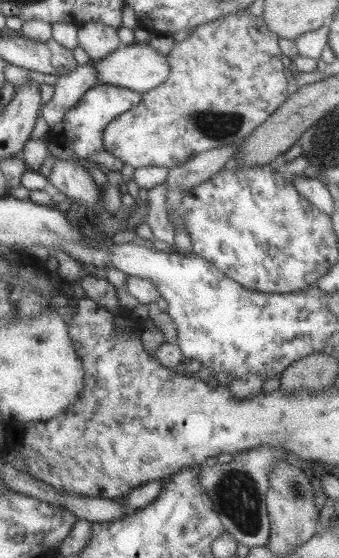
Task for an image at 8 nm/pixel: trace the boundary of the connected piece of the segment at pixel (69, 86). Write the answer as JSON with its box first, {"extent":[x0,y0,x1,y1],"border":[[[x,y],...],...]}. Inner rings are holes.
{"extent":[40,61,96,127],"border":[[[89,61],[85,65],[77,65],[69,75],[59,76],[54,84],[54,95],[51,100],[41,106],[40,116],[48,125],[54,127],[62,122],[64,114],[75,106],[80,98],[96,85],[96,70]]]}

